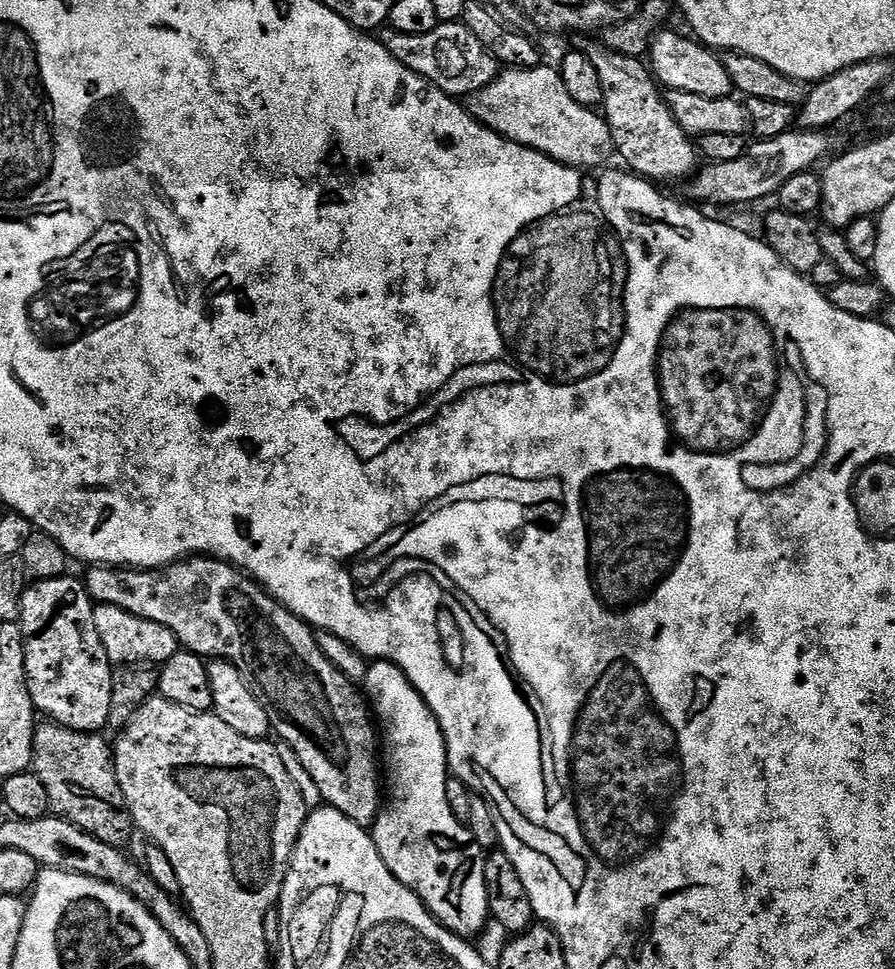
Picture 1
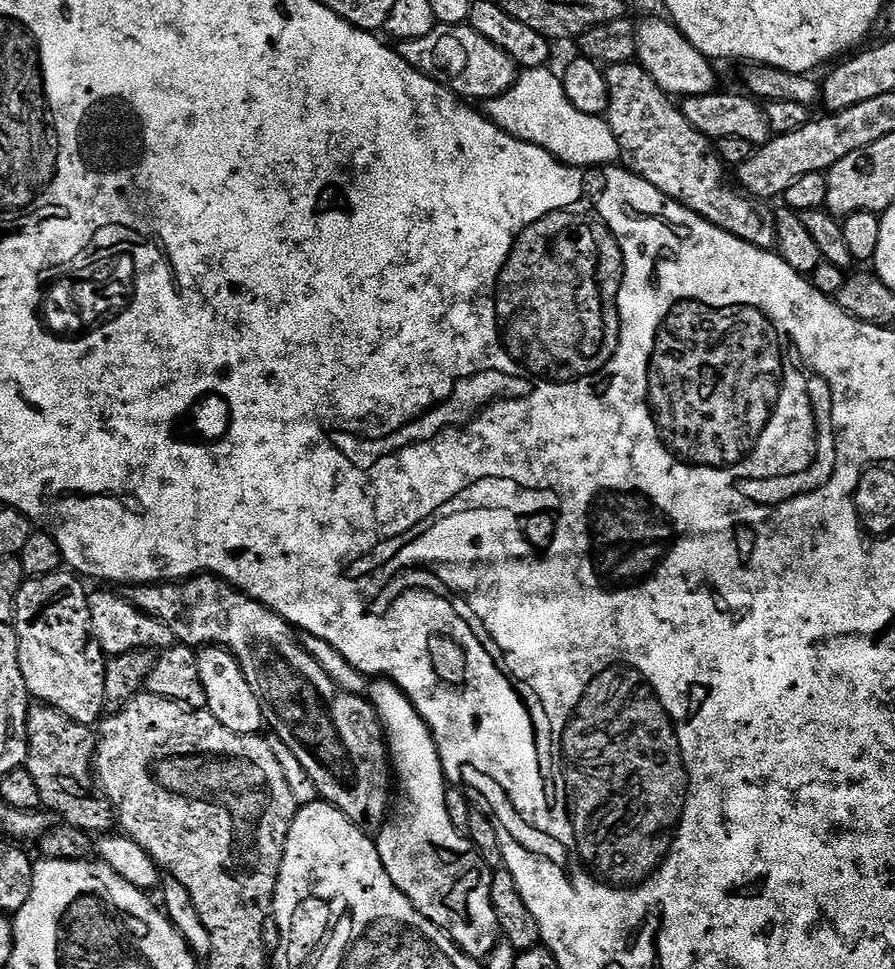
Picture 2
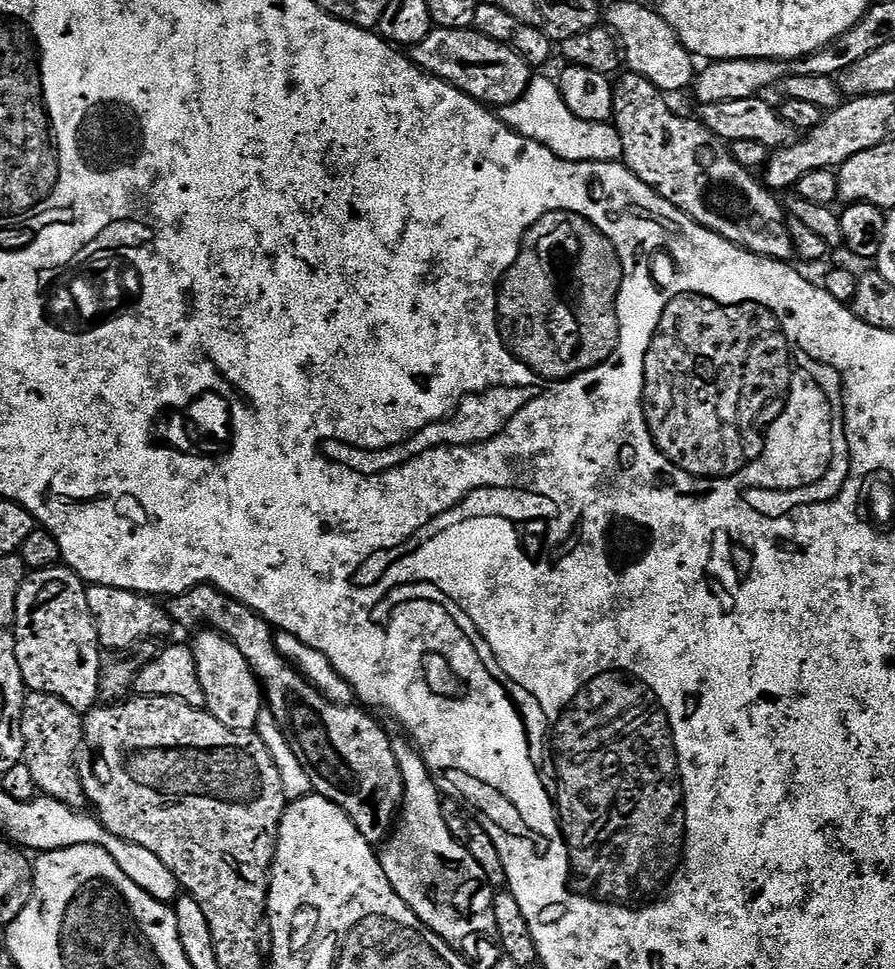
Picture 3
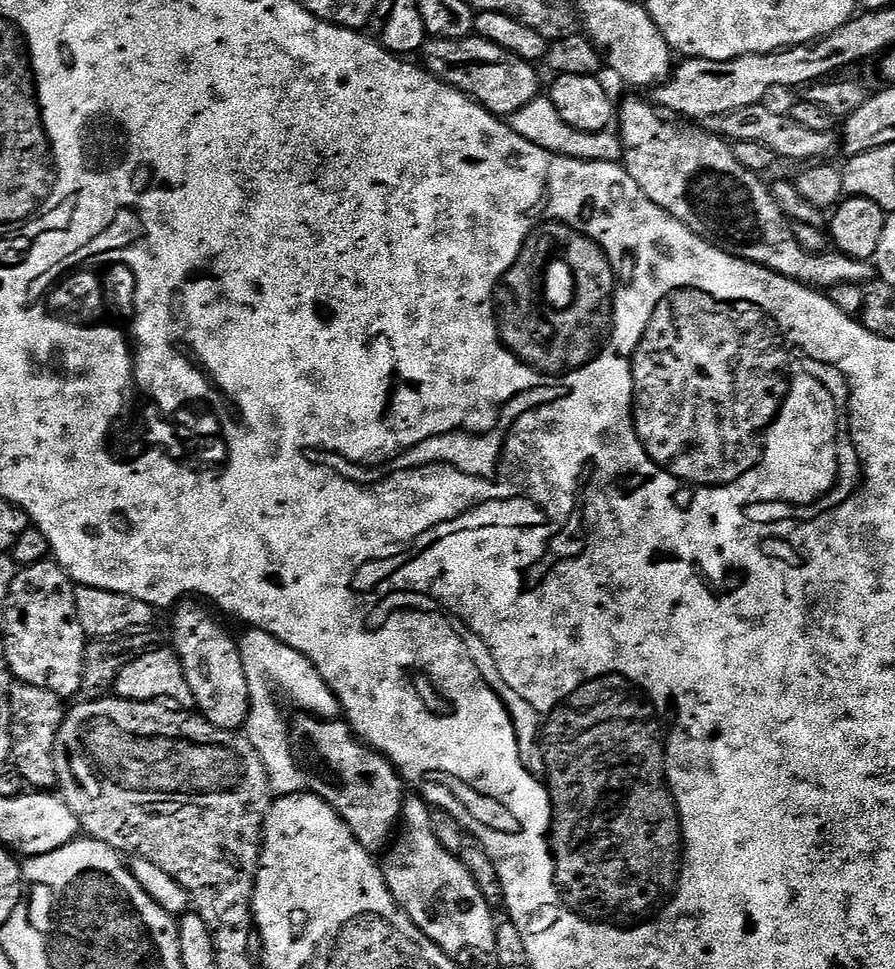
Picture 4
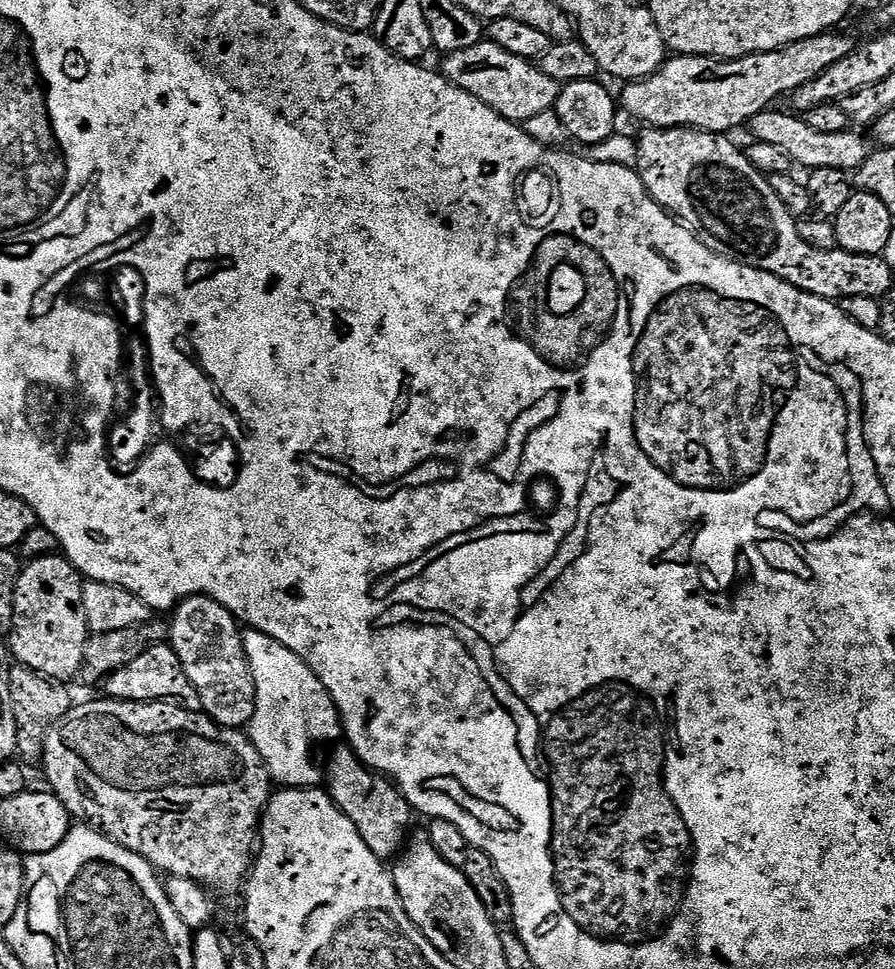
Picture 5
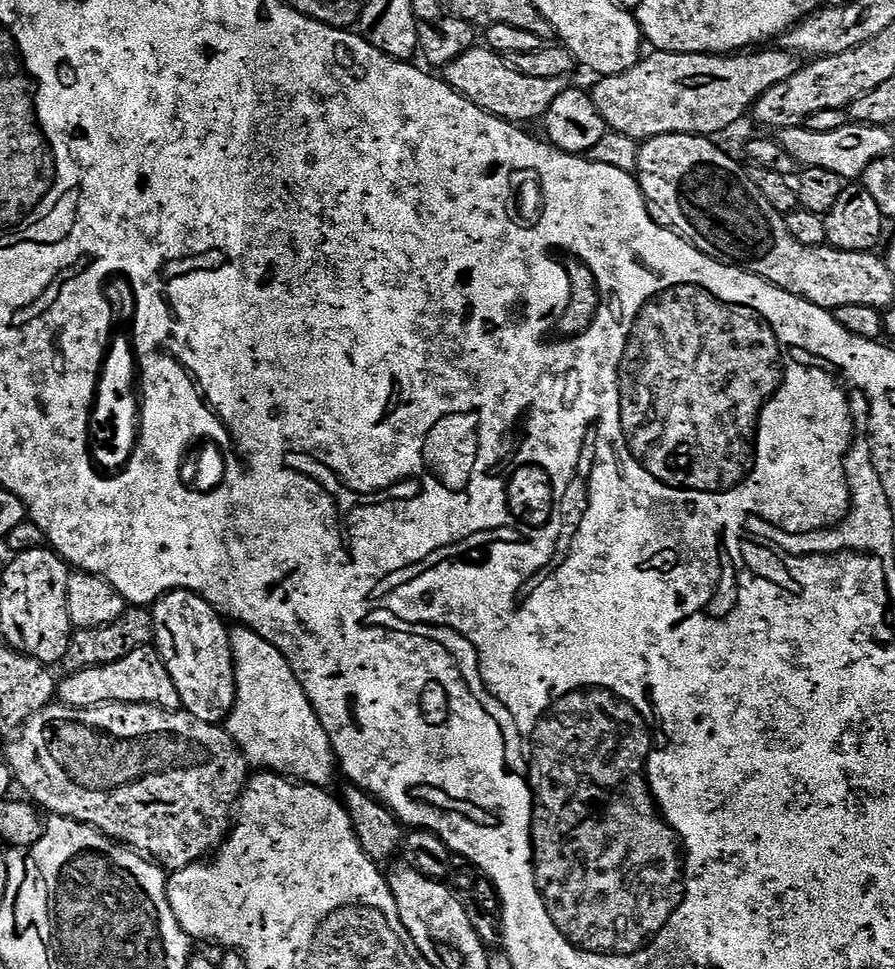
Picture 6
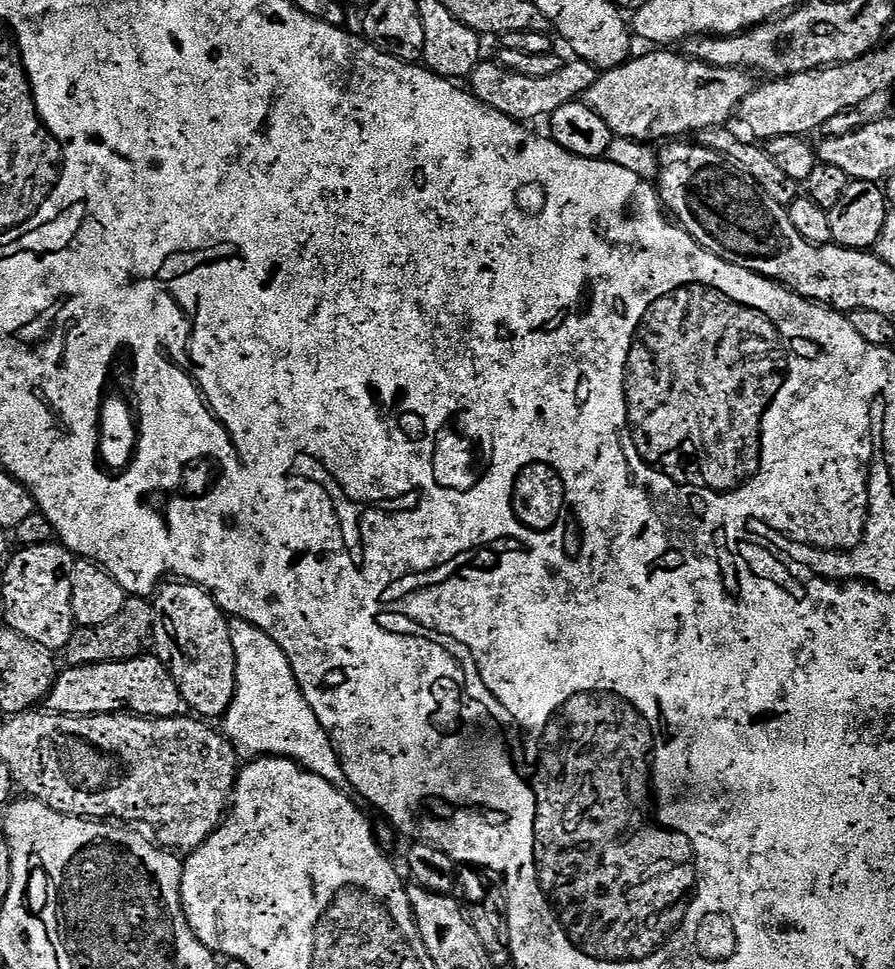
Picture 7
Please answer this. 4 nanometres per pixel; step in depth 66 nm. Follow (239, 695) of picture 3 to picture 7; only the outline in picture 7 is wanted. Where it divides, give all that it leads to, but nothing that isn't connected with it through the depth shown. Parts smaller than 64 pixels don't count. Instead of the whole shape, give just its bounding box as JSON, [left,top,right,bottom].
[151,582,236,718]

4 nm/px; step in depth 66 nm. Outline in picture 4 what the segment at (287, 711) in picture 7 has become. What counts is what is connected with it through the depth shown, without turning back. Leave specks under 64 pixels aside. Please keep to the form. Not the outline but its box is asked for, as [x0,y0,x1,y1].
[238,627,328,797]

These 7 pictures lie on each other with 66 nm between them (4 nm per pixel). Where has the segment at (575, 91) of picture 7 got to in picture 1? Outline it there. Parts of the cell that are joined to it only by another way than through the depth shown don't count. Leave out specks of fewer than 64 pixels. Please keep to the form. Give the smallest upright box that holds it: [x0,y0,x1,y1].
[378,22,498,98]

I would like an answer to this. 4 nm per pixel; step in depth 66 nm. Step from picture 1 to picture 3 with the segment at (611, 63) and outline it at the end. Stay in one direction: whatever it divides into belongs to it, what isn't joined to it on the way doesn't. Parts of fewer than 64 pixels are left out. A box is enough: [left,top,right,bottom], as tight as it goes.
[611,70,794,261]

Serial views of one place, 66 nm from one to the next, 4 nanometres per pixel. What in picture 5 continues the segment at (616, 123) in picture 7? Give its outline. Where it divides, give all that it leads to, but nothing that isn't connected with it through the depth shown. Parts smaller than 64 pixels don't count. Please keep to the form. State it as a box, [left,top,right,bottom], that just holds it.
[618,31,858,134]

